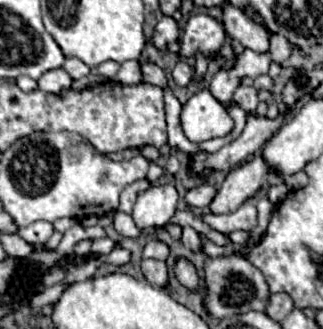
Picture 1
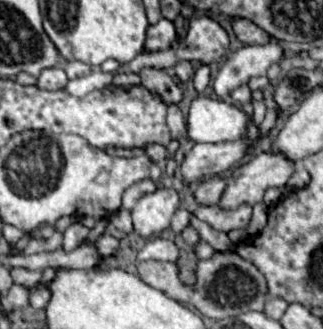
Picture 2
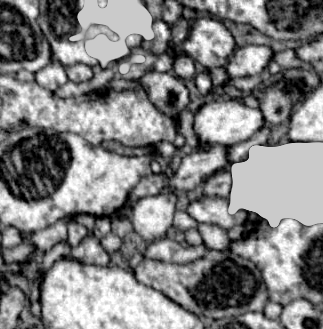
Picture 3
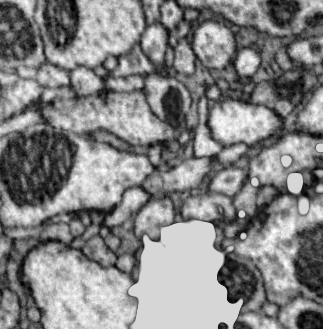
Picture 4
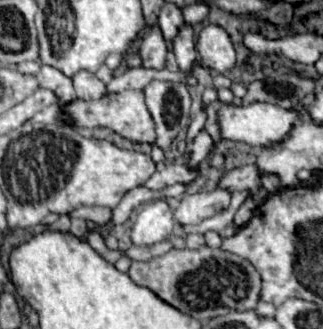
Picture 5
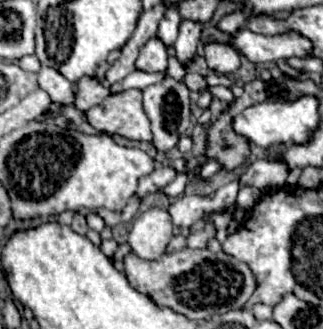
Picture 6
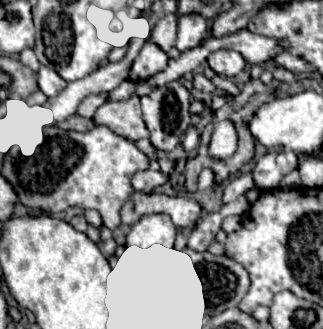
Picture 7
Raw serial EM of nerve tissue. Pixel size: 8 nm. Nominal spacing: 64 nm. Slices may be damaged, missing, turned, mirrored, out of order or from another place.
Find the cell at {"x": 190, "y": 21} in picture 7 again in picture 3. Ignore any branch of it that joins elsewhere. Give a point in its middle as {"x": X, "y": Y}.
{"x": 184, "y": 66}

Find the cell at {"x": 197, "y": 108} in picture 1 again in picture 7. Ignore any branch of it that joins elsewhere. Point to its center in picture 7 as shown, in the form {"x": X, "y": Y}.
{"x": 303, "y": 123}

